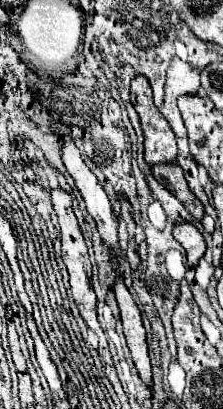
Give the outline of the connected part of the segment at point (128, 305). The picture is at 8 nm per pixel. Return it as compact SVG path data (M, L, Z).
M122 279L116 281L114 293L116 293L118 307L120 307L124 335L126 335L126 343L128 343L130 355L134 359L134 365L136 365L142 381L146 385L152 385L152 371L150 371L150 361L148 361L146 333L144 333L144 325L142 325L142 319L140 319L138 305L134 303L134 299L132 299L130 291L126 289L126 285L122 283Z

